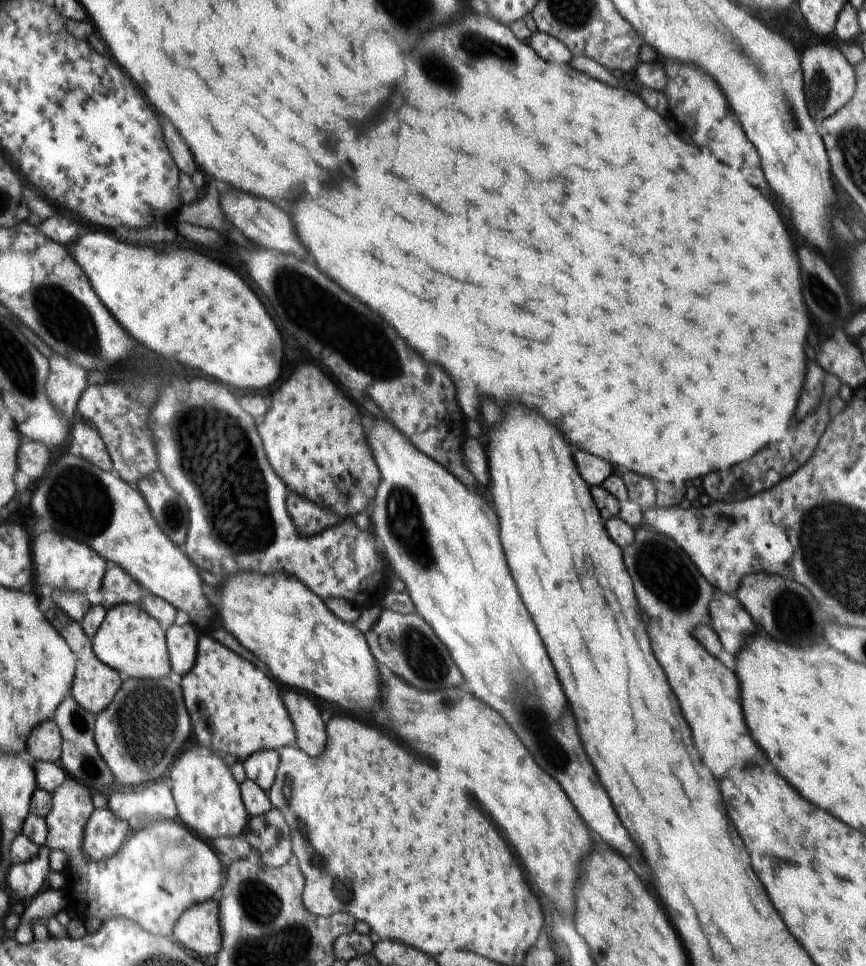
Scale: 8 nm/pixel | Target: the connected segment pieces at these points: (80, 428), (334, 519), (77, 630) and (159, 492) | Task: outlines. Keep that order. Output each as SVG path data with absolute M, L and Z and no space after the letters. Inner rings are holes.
M79 422L74 425L73 444L80 447L80 454L83 460L89 464L96 465L97 468L104 469L108 472L114 472L113 460L109 456L105 442L102 441L98 432L88 426L88 423Z
M288 492L287 508L296 529L304 535L318 535L328 528L341 524L345 518L330 510L313 504L296 492Z
M59 607L50 608L46 612L46 616L50 616L50 624L54 624L54 628L65 638L70 649L76 654L76 679L73 681L71 688L73 698L83 708L89 709L94 716L97 716L112 703L116 692L122 687L124 677L96 656L93 652L93 642L85 630L82 629L80 622L68 617Z
M161 471L136 484L153 514L157 526L181 550L186 545L189 528L189 511L186 502L168 485Z

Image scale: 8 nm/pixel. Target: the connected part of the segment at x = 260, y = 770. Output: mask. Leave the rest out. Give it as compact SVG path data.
M269 749L256 752L243 761L247 778L258 784L266 793L274 785L279 763L279 753Z

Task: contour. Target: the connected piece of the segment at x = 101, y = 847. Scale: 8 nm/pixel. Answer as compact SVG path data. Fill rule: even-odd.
M108 808L94 812L85 827L84 852L95 862L115 856L123 846L130 826Z

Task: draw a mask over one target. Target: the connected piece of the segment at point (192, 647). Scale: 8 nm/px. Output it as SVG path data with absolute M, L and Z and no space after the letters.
M191 623L176 626L172 624L165 631L167 650L171 663L172 674L180 680L180 676L190 676L190 668L194 666L194 660L197 660L198 634Z

